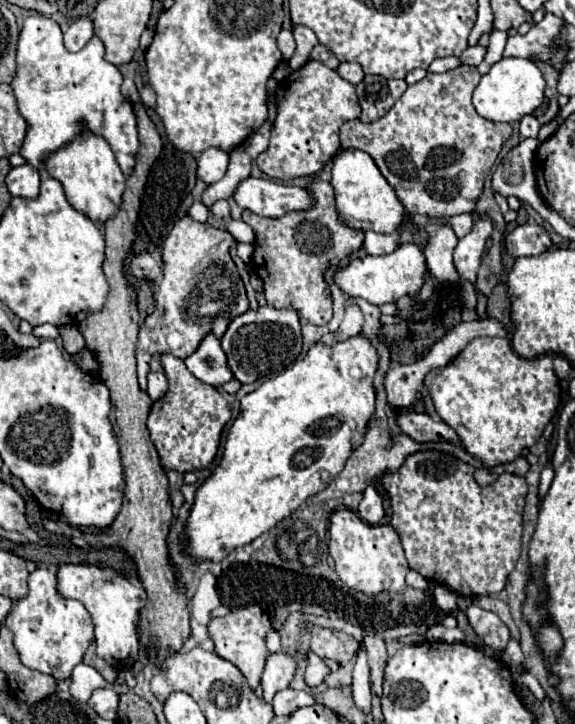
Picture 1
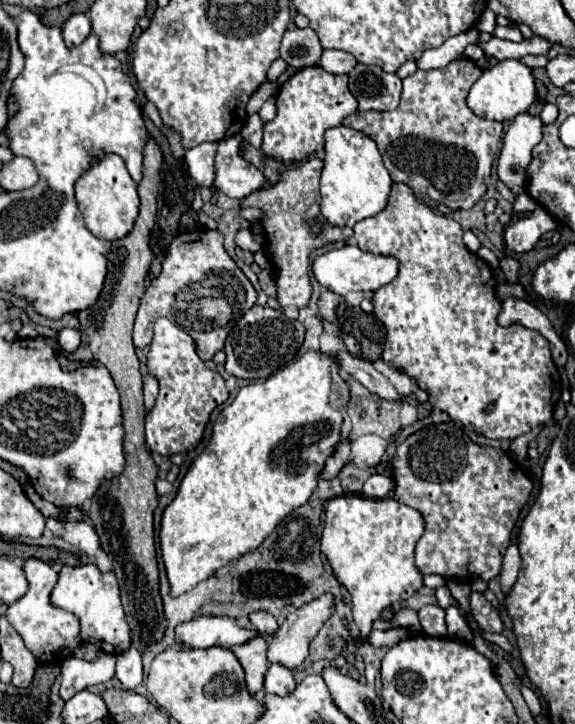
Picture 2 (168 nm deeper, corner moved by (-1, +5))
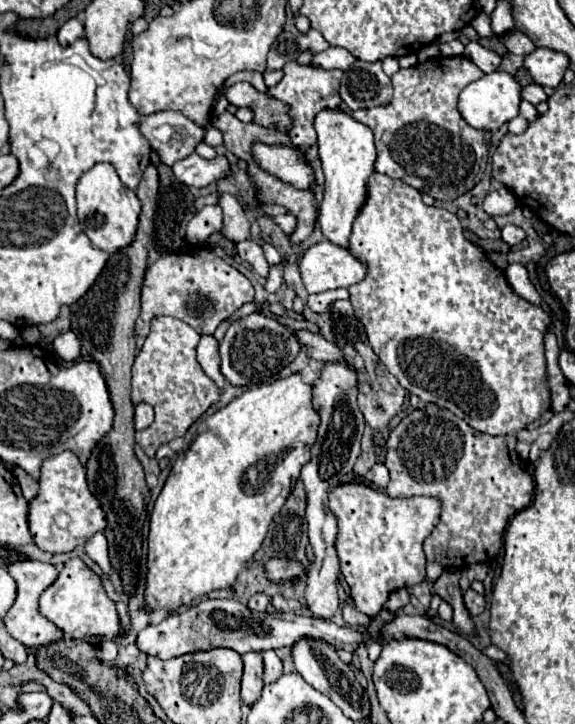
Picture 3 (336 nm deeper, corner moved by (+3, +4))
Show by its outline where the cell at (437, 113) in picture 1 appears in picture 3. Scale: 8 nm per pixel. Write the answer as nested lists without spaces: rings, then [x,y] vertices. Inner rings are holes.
[[[460,55],[460,57],[436,57],[430,61],[418,63],[416,67],[400,69],[398,73],[394,73],[392,75],[394,95],[392,95],[388,105],[360,109],[360,111],[348,111],[356,121],[368,125],[374,131],[374,143],[378,149],[374,169],[378,173],[392,177],[392,179],[400,179],[418,191],[426,191],[434,199],[452,201],[452,199],[464,195],[468,189],[472,189],[480,181],[480,177],[486,169],[490,133],[470,127],[462,119],[462,115],[458,113],[456,103],[458,103],[460,91],[468,83],[480,79],[482,75],[484,73],[464,55]]]

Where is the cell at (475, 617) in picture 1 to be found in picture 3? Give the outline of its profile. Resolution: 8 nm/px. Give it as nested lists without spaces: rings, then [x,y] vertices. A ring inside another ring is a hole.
[[[468,589],[464,593],[464,605],[472,615],[480,615],[484,611],[484,607],[486,607],[486,601],[484,601],[484,597],[480,593],[476,593],[474,589]]]

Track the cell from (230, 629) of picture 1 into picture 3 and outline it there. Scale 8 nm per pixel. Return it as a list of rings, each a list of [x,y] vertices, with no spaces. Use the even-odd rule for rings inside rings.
[[[246,653],[244,659],[244,677],[242,677],[242,703],[254,705],[262,693],[262,655]]]

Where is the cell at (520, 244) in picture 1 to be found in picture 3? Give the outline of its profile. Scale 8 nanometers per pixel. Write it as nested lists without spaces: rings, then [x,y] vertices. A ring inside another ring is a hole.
[[[506,223],[506,225],[502,227],[502,239],[504,239],[508,245],[518,245],[520,241],[526,239],[526,233],[524,233],[520,227],[516,227],[516,225],[512,225],[512,223]]]

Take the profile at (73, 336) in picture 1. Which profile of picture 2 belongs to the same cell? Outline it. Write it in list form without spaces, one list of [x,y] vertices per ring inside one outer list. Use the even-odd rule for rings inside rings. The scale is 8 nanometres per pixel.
[[[62,328],[58,332],[58,344],[66,350],[66,352],[74,352],[80,346],[80,330],[74,328]]]

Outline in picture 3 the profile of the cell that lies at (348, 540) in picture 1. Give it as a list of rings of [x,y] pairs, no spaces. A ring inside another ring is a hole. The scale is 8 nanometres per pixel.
[[[342,483],[342,485],[338,485],[336,489],[330,491],[330,509],[332,509],[332,513],[334,513],[336,519],[338,519],[336,551],[338,551],[338,555],[340,555],[342,575],[346,577],[346,583],[350,585],[350,595],[352,595],[352,599],[354,599],[358,611],[366,613],[368,617],[374,617],[374,615],[378,615],[378,611],[380,611],[382,605],[386,603],[390,591],[396,591],[396,589],[402,589],[402,587],[410,589],[412,585],[424,581],[424,577],[426,577],[426,555],[424,555],[424,551],[422,551],[422,543],[424,543],[424,539],[432,533],[432,529],[438,525],[438,521],[440,521],[440,513],[442,513],[442,505],[440,505],[440,501],[438,501],[436,497],[422,497],[422,495],[420,495],[420,497],[408,497],[408,499],[392,499],[392,497],[388,497],[386,493],[376,491],[376,489],[372,489],[372,487],[364,485],[364,483]]]

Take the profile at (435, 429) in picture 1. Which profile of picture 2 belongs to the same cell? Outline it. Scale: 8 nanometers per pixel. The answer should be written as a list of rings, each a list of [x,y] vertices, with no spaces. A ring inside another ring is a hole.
[[[338,352],[336,358],[338,358],[340,368],[344,372],[348,372],[350,376],[354,376],[358,382],[362,382],[372,394],[376,394],[388,402],[402,402],[404,400],[404,396],[394,388],[394,384],[384,374],[380,374],[370,362],[354,358],[348,352]]]

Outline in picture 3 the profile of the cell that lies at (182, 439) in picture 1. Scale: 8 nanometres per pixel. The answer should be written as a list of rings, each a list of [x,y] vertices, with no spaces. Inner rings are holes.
[[[154,317],[152,329],[144,341],[144,347],[136,355],[132,365],[132,403],[148,403],[154,407],[154,423],[136,433],[136,443],[144,449],[148,457],[154,457],[160,445],[184,437],[188,427],[220,399],[220,389],[202,371],[196,361],[196,345],[200,335],[184,321],[176,317]]]

